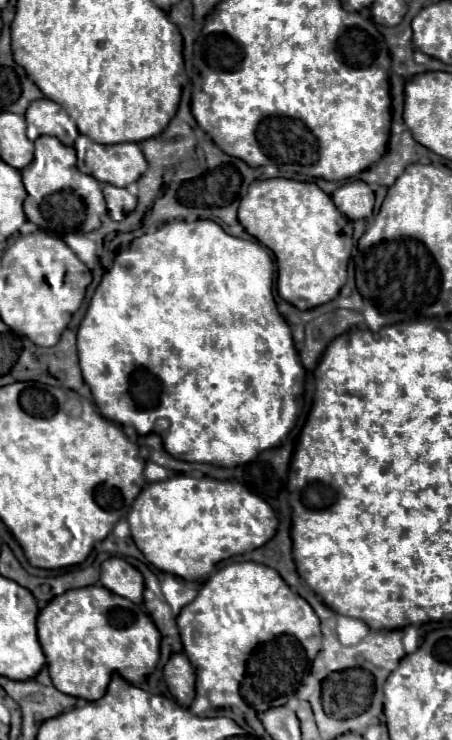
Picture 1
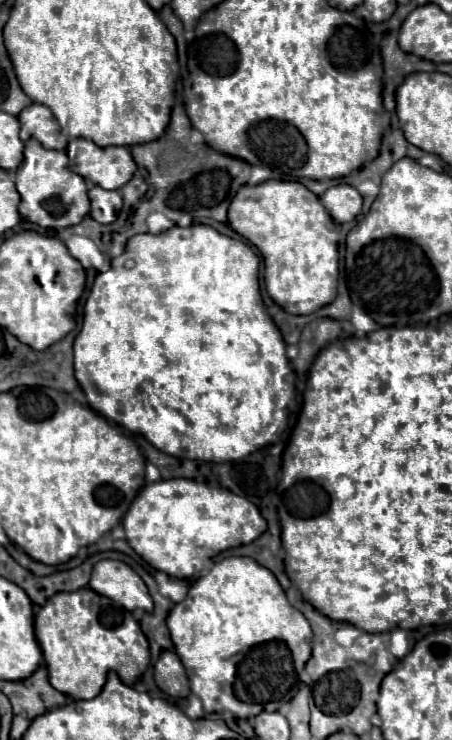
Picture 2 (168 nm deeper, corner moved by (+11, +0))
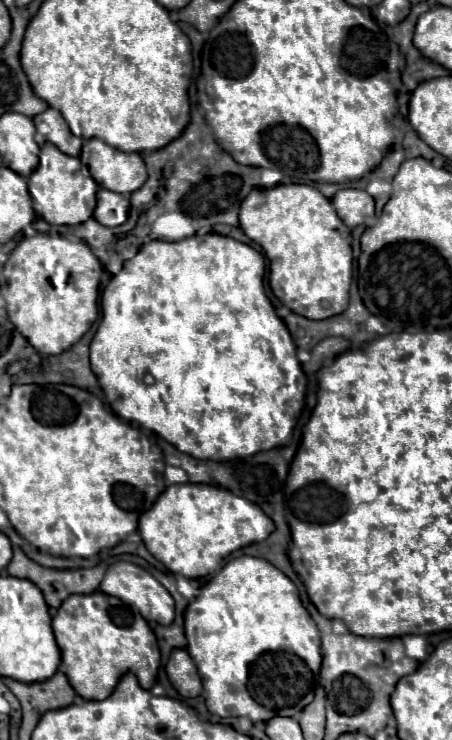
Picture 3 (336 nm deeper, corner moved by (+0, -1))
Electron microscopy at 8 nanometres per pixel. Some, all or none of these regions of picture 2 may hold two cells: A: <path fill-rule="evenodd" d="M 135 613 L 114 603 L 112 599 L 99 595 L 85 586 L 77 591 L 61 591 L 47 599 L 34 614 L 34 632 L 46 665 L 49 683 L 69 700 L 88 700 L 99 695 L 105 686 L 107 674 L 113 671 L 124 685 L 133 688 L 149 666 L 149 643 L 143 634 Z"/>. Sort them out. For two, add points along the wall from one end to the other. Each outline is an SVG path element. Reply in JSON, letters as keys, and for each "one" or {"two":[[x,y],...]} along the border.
{"A":"one"}

